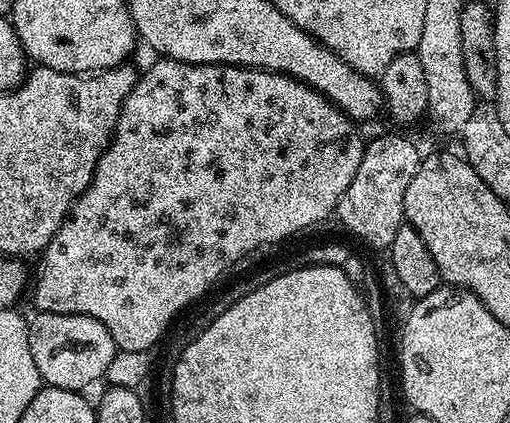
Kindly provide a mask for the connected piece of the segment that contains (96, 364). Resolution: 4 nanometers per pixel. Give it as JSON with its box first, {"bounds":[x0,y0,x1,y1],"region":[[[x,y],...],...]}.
{"bounds":[28,311,119,393],"region":[[[39,311],[33,317],[29,320],[28,349],[32,349],[32,361],[36,361],[45,386],[82,393],[89,383],[105,376],[119,349],[112,341],[112,333],[96,317],[47,311]]]}

